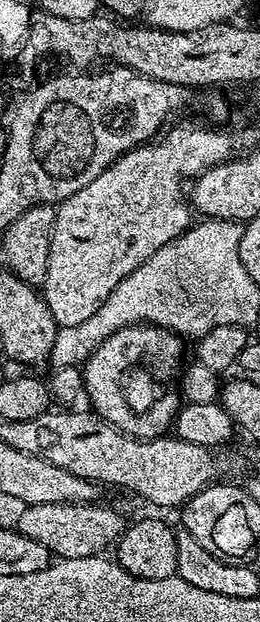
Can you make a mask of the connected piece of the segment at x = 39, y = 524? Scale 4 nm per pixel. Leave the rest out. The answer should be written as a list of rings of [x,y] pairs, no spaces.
[[[40,502],[39,504],[27,504],[21,509],[22,513],[18,516],[16,527],[20,534],[33,538],[35,542],[40,542],[59,560],[68,558],[88,558],[105,553],[106,547],[113,545],[118,537],[122,535],[124,519],[114,508],[109,508],[103,502],[92,504],[69,504],[68,502]]]

